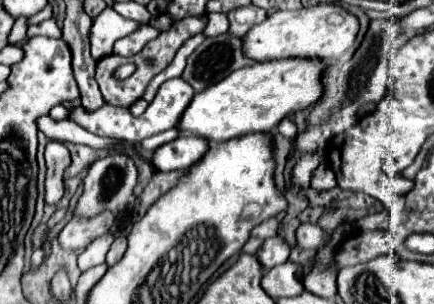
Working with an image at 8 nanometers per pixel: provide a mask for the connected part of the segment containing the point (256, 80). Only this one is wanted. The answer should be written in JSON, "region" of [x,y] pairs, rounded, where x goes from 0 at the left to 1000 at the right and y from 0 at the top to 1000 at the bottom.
{"region":[[[627,197],[590,204],[553,224],[512,270],[447,309],[438,349],[410,401],[410,434],[429,447],[461,447],[479,467],[516,467],[576,434],[618,434],[645,408],[650,388],[714,349],[742,316],[737,250],[747,204],[733,197]]]}

